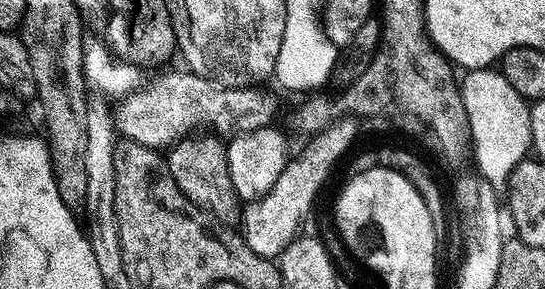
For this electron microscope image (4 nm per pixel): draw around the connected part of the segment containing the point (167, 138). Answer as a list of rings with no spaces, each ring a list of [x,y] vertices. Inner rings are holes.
[[[180,70],[159,75],[147,88],[140,88],[120,101],[123,103],[115,114],[115,122],[119,125],[118,133],[126,141],[152,148],[165,148],[180,136],[186,135],[187,126],[195,126],[198,122],[208,122],[212,126],[208,127],[216,135],[234,136],[242,134],[244,130],[256,130],[270,125],[274,121],[275,98],[266,94],[263,88],[217,88],[216,83]]]

